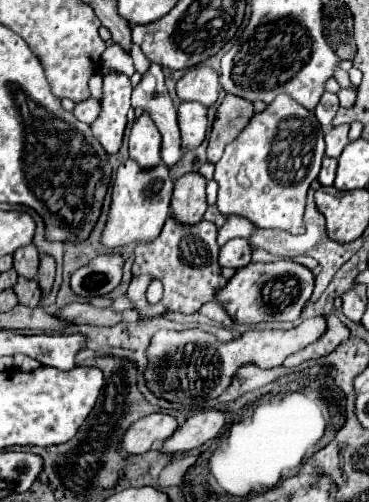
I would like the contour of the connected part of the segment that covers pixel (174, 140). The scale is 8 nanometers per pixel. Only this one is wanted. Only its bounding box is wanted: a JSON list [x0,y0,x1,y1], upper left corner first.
[131,64,181,166]

